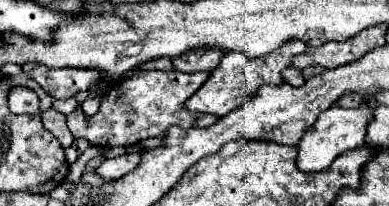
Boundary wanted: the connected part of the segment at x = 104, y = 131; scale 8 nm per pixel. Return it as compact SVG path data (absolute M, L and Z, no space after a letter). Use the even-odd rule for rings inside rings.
M136 71L130 77L122 77L118 85L108 87L100 101L100 109L96 115L86 117L82 107L74 113L66 115L68 127L74 135L74 141L84 137L96 147L124 147L134 145L148 137L164 137L166 129L172 125L178 127L210 127L218 121L218 117L188 113L184 109L184 101L192 97L210 73L176 73L176 71Z

